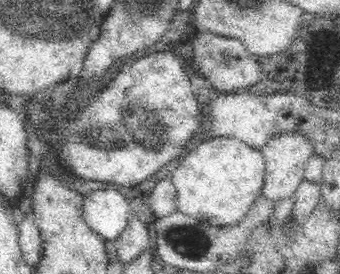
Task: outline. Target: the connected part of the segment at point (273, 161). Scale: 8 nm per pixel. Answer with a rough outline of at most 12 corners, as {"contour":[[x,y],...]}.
{"contour":[[297,127],[261,149],[263,195],[293,196],[318,144]]}

